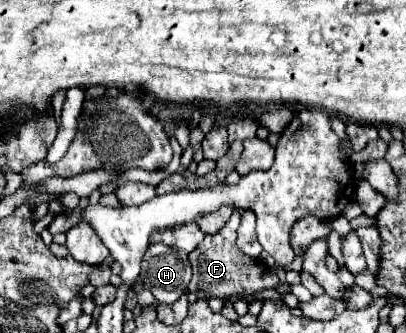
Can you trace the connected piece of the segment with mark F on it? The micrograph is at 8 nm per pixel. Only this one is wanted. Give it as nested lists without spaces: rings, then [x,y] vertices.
[[[234,210],[230,220],[216,232],[216,234],[206,234],[204,240],[188,254],[188,260],[192,264],[192,282],[190,282],[190,292],[196,294],[198,298],[210,300],[210,298],[228,298],[232,294],[244,294],[252,296],[254,292],[260,292],[264,288],[274,288],[278,286],[278,276],[264,266],[260,260],[252,260],[250,256],[238,252],[238,246],[234,244],[234,236],[240,224],[240,212]]]

